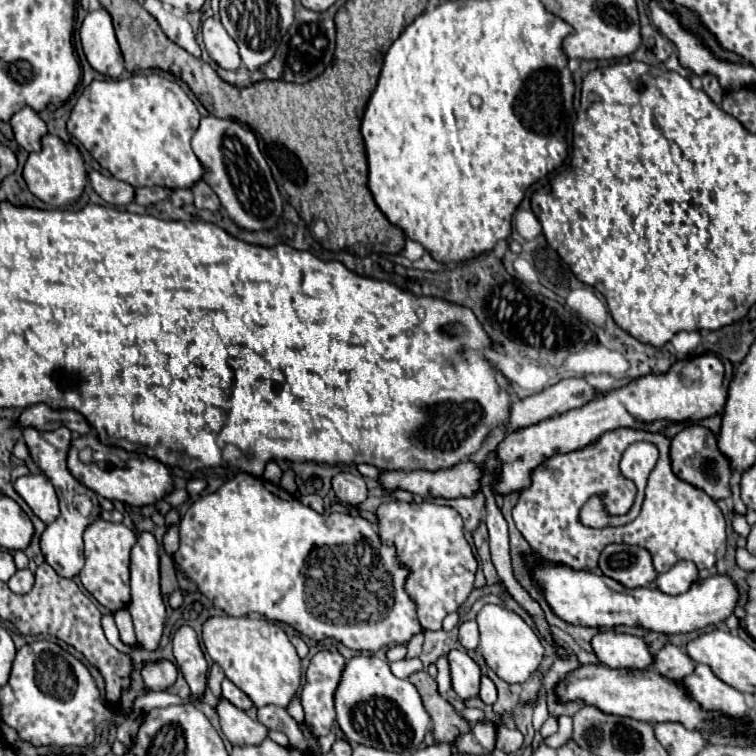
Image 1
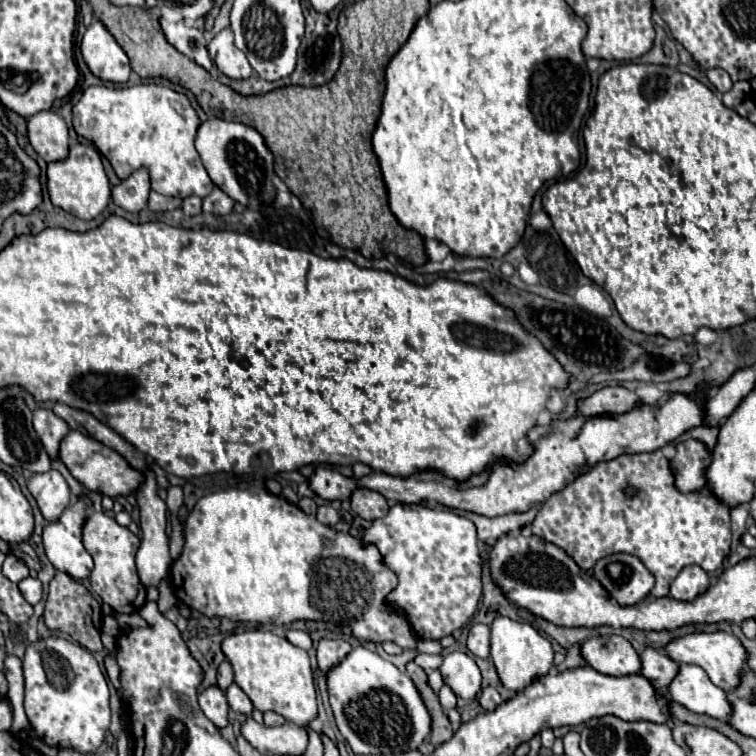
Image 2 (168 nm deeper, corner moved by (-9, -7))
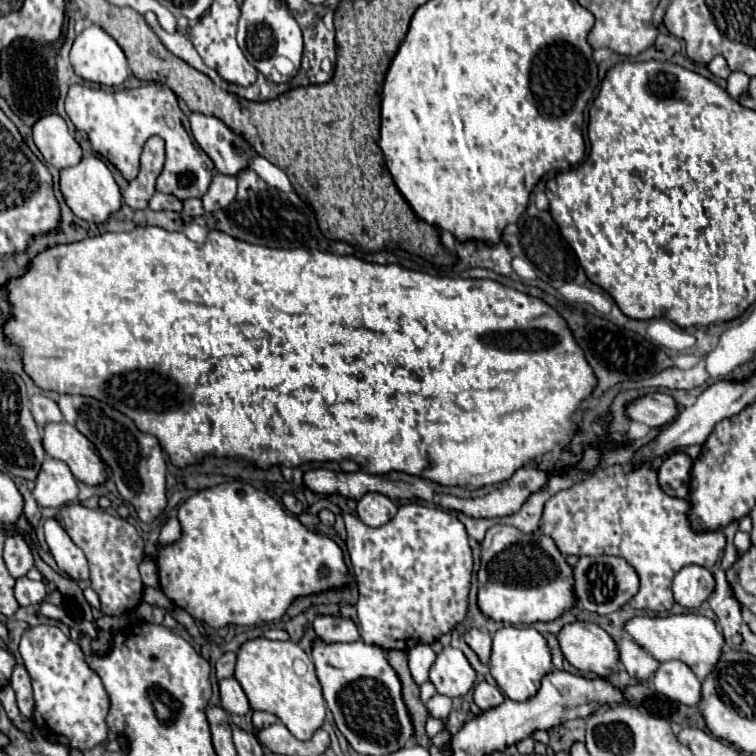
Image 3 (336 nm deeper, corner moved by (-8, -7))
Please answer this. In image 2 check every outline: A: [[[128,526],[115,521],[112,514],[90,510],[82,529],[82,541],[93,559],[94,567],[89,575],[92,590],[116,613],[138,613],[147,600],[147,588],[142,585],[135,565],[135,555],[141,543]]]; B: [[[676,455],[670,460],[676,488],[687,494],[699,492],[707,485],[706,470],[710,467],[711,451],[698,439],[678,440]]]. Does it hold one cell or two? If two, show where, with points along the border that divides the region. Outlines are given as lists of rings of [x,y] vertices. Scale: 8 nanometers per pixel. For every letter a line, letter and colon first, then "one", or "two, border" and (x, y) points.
A: one
B: one

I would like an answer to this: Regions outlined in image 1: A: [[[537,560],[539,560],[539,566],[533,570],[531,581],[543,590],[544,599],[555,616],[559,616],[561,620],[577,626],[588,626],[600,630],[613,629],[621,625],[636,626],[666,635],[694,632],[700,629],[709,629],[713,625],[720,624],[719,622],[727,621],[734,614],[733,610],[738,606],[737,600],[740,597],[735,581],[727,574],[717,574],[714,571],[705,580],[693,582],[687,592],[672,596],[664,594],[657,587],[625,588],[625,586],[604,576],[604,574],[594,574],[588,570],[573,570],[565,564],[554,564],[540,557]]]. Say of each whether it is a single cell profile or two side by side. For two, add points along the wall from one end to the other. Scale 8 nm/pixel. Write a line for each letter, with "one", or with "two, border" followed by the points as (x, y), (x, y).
A: one

